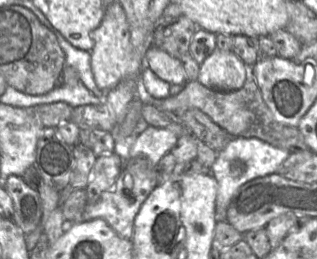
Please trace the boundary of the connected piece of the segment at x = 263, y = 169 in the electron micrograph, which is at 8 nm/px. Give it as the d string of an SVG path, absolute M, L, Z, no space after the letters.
M232 137L227 145L218 152L211 167L218 190L216 196L216 219L220 221L222 210L225 209L235 192L245 183L265 175L276 173L280 164L291 154L290 151L274 147L258 138Z

